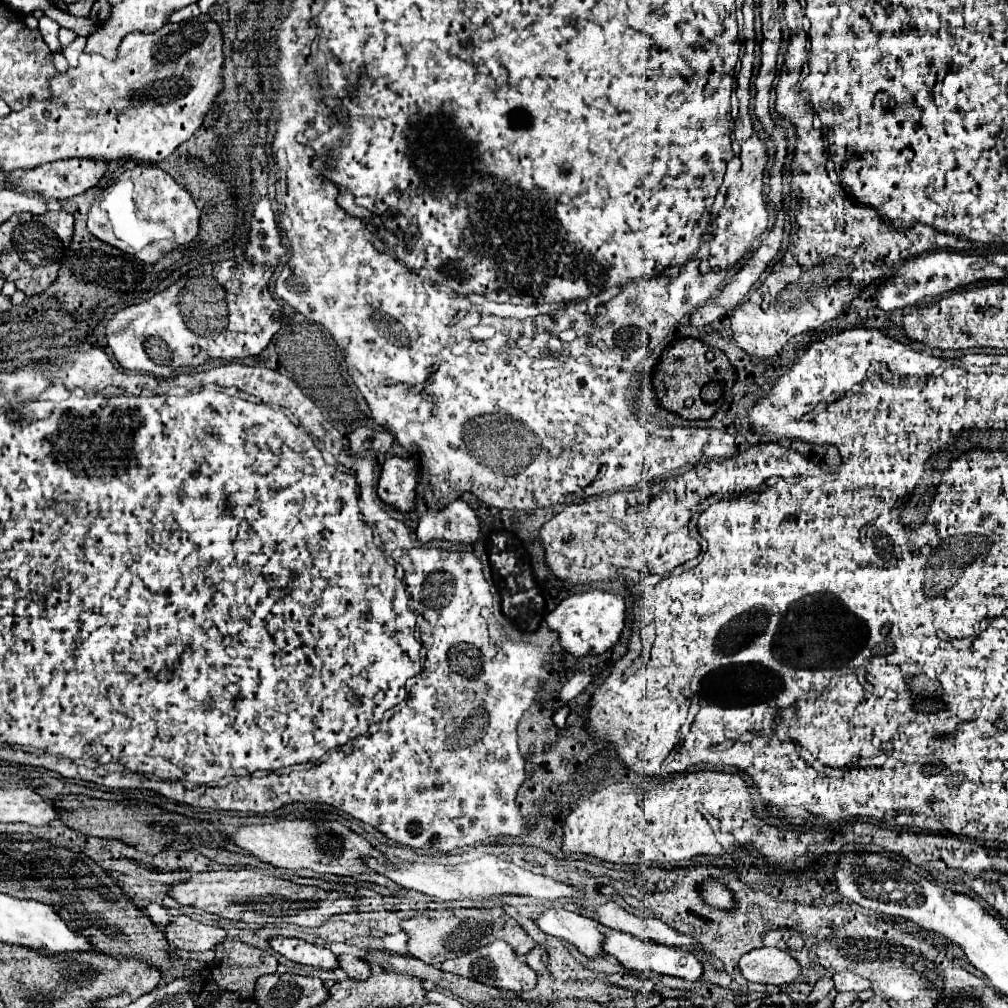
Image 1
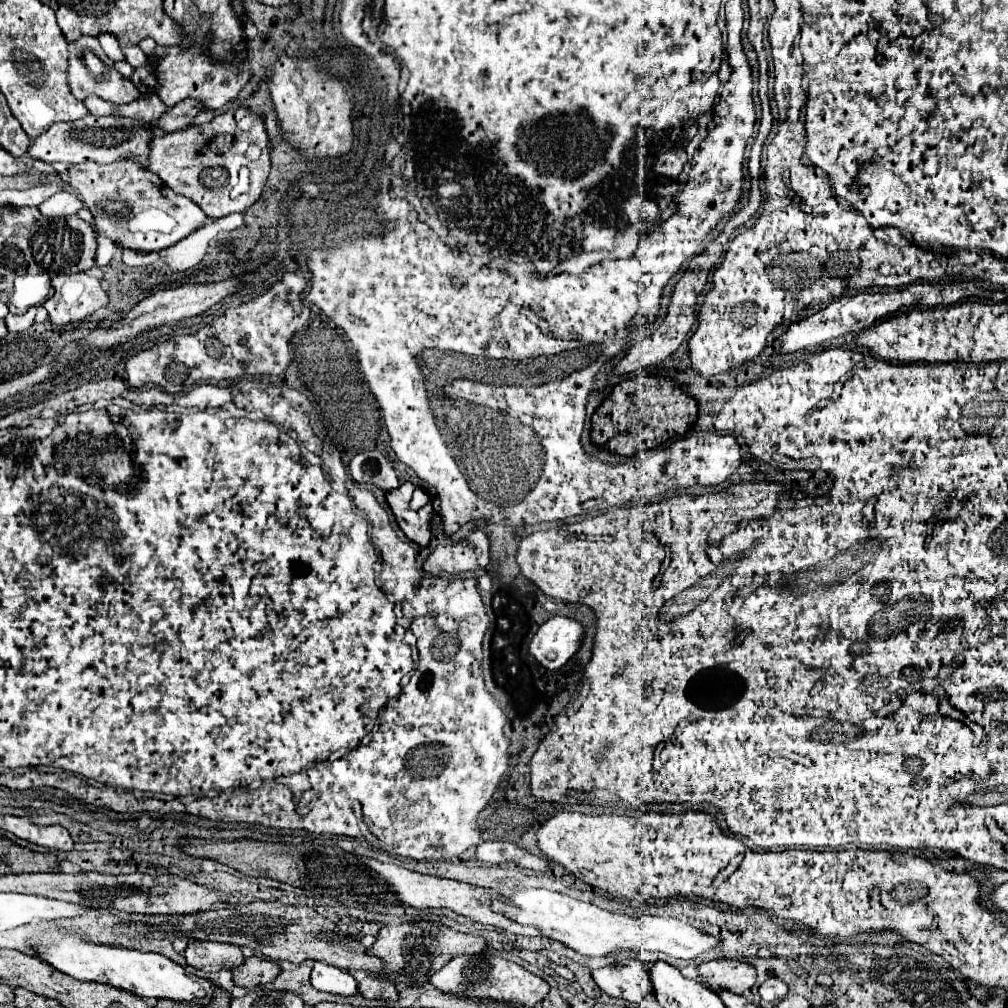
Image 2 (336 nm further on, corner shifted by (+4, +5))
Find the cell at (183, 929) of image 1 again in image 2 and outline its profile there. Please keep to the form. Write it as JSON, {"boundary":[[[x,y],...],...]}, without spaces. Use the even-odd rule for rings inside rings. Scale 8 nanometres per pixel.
{"boundary":[[[190,941],[184,957],[188,965],[200,971],[220,971],[220,967],[232,969],[242,965],[244,955],[238,945],[230,943],[212,943],[212,941]]]}

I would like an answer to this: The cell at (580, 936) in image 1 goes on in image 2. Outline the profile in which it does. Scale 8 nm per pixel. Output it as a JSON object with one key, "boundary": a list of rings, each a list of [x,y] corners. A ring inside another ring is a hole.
{"boundary":[[[634,957],[620,959],[616,965],[592,969],[592,979],[604,993],[632,1003],[640,1003],[646,993],[652,993],[650,973],[644,963]]]}

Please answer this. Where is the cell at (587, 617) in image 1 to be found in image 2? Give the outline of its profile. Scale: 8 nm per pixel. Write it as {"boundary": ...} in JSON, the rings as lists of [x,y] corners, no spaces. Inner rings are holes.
{"boundary":[[[554,615],[540,625],[530,641],[530,653],[546,667],[560,669],[580,649],[584,625],[578,619]]]}

